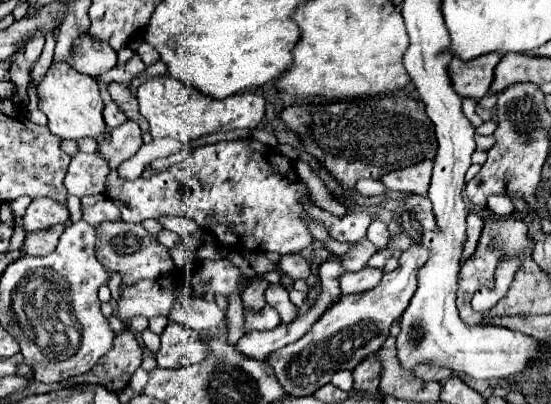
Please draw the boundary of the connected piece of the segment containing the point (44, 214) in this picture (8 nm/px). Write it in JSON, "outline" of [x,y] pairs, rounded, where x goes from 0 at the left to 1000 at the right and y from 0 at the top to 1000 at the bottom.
{"outline":[[[67,490],[53,505],[42,550],[45,550],[45,569],[60,574],[60,569],[78,569],[78,564],[93,564],[100,554],[114,554],[125,545],[125,515],[118,505],[103,505],[103,495],[89,495],[89,490]]]}

